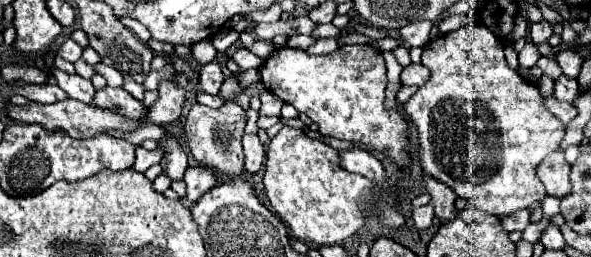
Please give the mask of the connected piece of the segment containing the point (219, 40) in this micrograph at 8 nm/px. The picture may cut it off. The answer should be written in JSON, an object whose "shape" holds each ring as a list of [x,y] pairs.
{"shape":[[[230,30],[225,32],[216,33],[214,39],[212,38],[212,44],[219,52],[225,52],[233,43],[239,39],[240,33]]]}

